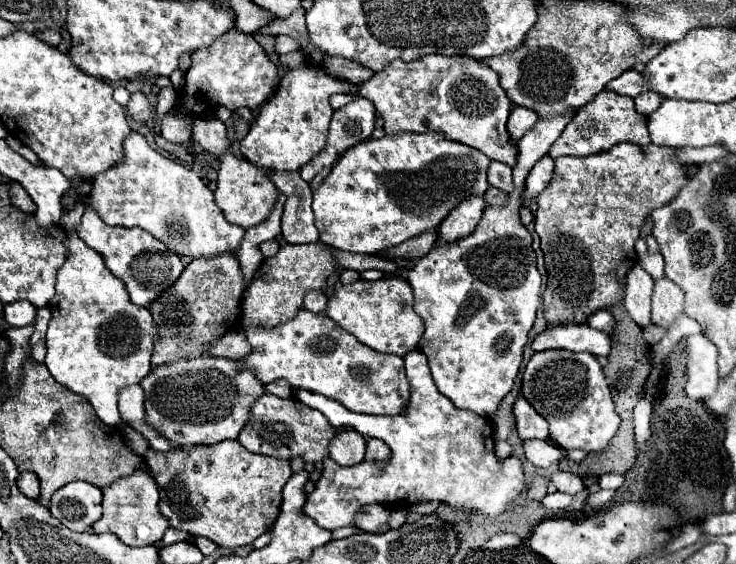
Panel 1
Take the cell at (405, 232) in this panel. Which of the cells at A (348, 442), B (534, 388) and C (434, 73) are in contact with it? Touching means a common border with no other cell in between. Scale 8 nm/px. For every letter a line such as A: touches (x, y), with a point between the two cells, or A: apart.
A: apart
B: apart
C: touches (446, 138)

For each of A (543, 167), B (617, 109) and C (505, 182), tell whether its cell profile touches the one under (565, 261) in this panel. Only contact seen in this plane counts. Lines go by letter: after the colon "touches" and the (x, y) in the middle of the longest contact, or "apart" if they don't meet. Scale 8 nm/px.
A: touches (548, 181)
B: touches (603, 150)
C: apart

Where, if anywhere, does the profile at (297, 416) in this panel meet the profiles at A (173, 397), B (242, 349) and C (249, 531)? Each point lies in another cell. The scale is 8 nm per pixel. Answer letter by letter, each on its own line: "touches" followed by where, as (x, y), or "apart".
A: touches (249, 414)
B: apart
C: touches (260, 453)

